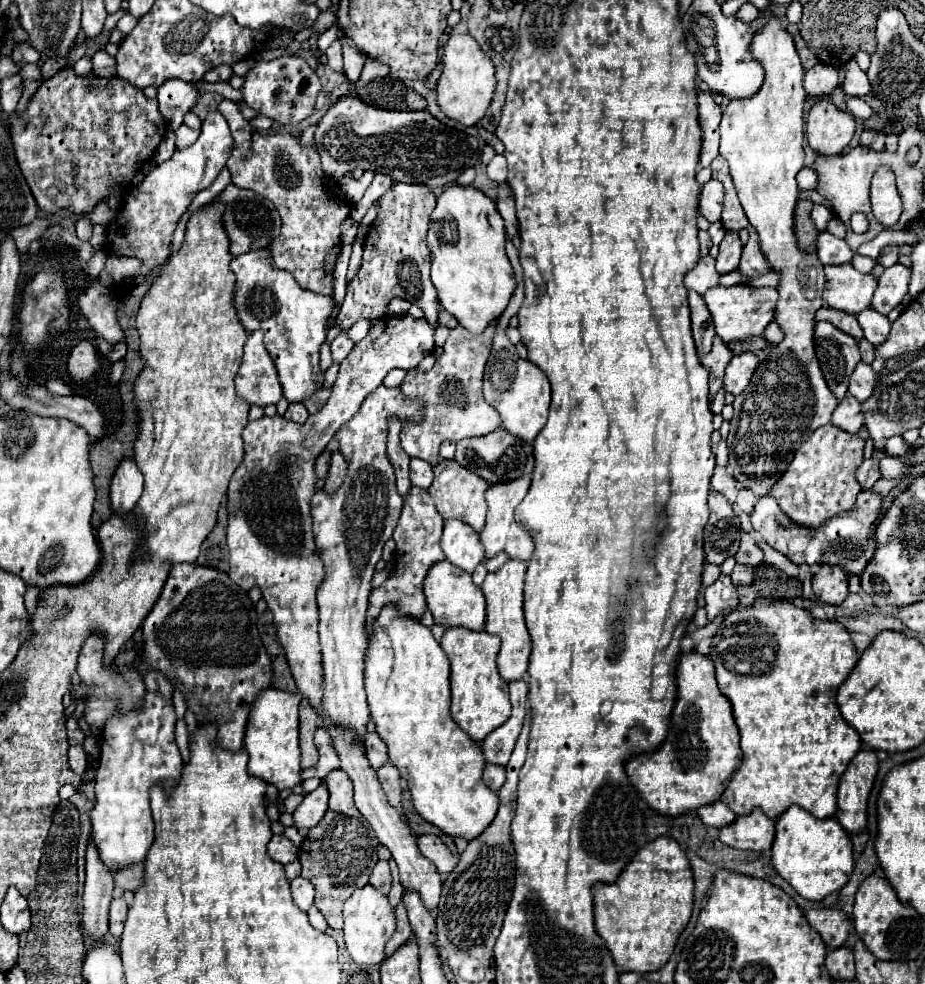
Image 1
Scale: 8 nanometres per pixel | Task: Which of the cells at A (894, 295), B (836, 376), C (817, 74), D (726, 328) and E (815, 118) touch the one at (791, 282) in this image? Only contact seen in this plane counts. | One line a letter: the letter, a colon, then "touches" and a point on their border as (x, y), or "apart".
A: apart
B: touches (820, 367)
C: touches (804, 87)
D: touches (776, 303)
E: touches (804, 123)

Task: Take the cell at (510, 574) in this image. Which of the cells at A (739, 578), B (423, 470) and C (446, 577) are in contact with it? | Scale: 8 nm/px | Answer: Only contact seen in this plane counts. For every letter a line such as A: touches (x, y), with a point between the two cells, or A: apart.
A: apart
B: apart
C: touches (485, 606)

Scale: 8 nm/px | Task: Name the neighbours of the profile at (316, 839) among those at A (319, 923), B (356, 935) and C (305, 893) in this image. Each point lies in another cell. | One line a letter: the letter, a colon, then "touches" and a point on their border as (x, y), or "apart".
A: touches (322, 914)
B: touches (346, 900)
C: touches (311, 883)

